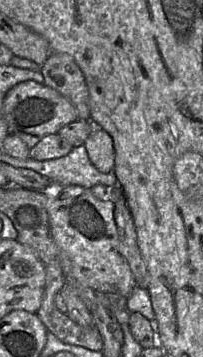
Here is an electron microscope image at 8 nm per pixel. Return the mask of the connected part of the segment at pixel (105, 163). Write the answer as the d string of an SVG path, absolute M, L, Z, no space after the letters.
M95 128L84 146L91 163L102 173L113 173L115 148L112 137L104 130Z

